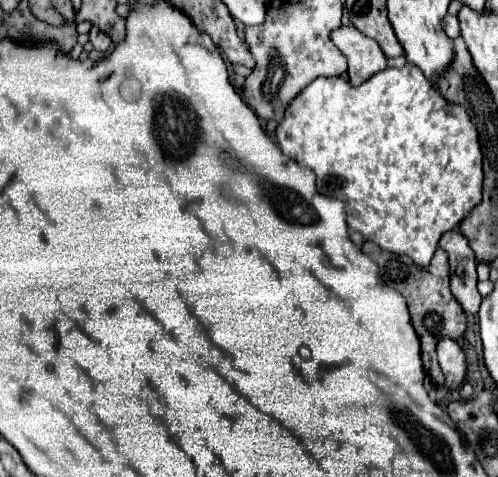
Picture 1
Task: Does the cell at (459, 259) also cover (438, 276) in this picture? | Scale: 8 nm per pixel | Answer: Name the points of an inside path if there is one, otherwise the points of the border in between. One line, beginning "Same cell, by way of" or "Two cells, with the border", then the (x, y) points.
Two cells, with the border (439, 248), (442, 248), (448, 254), (449, 284), (452, 293), (462, 306), (462, 309), (464, 309), (465, 314), (469, 317)

